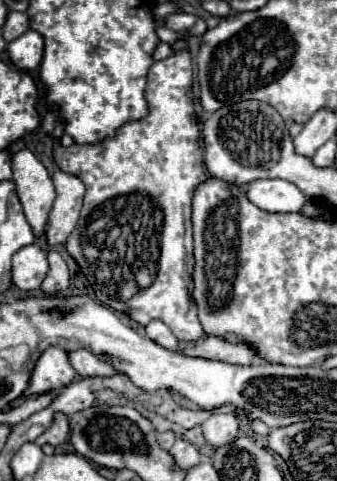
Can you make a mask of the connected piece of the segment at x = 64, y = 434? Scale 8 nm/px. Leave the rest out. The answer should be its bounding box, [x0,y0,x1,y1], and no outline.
[35,414,69,446]

